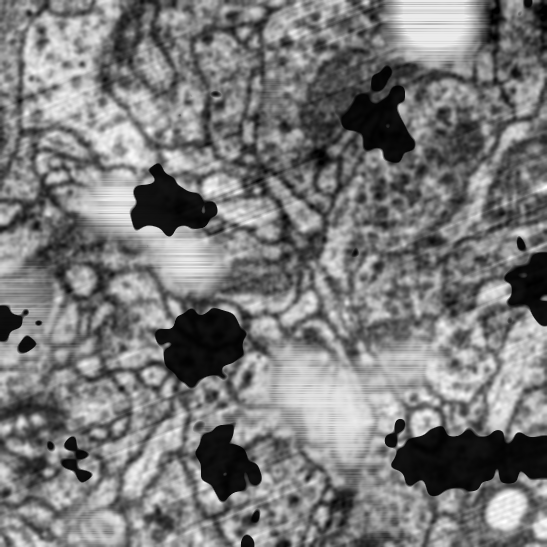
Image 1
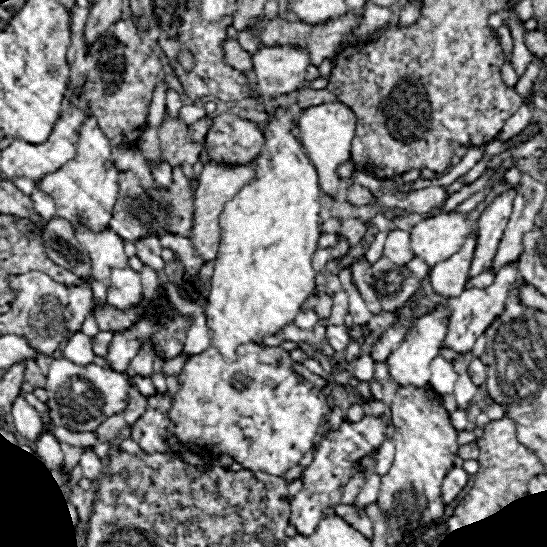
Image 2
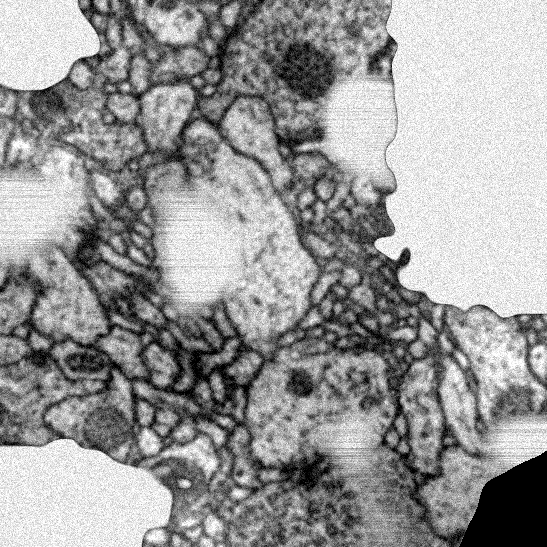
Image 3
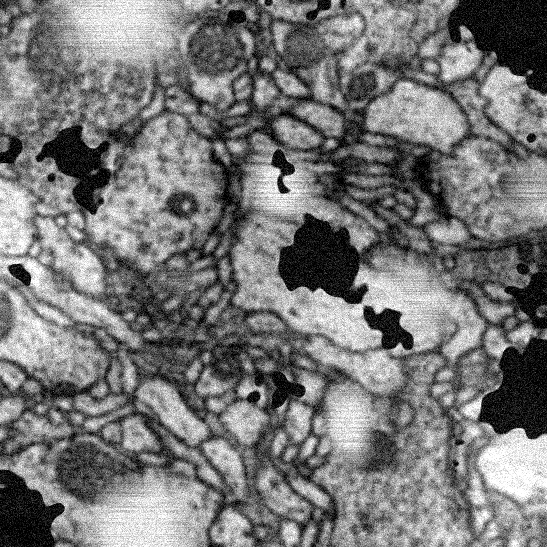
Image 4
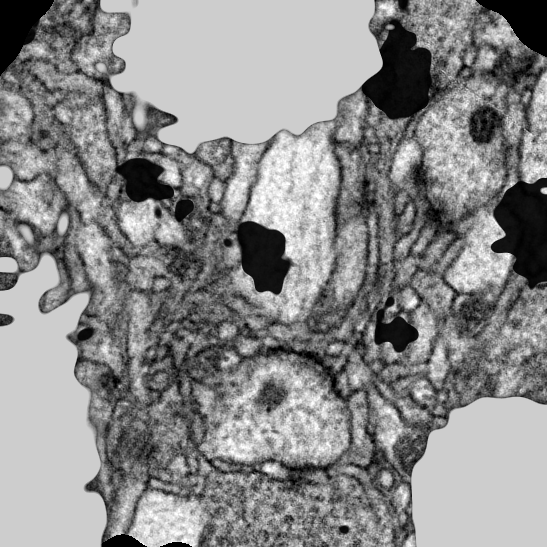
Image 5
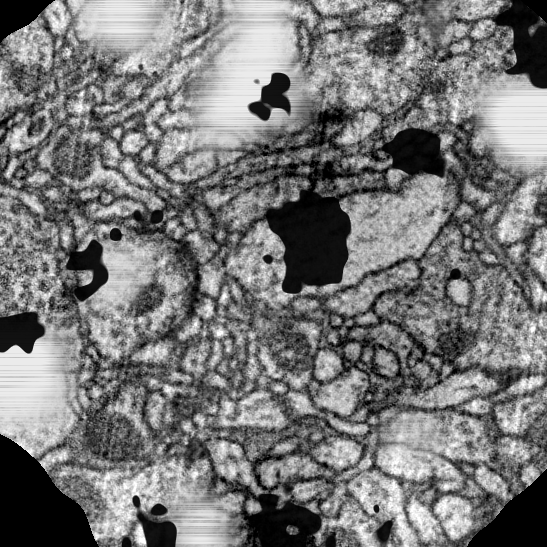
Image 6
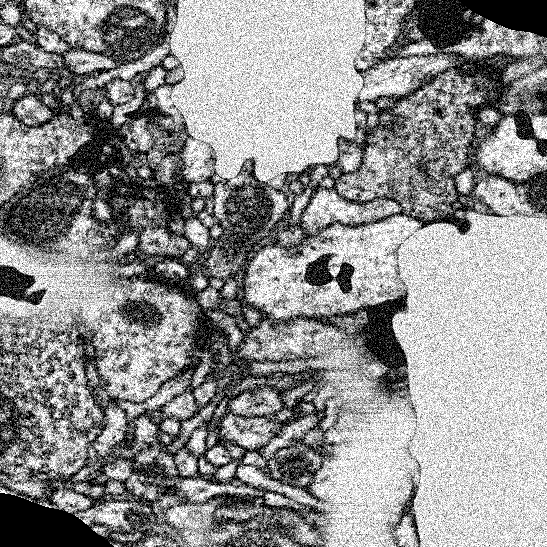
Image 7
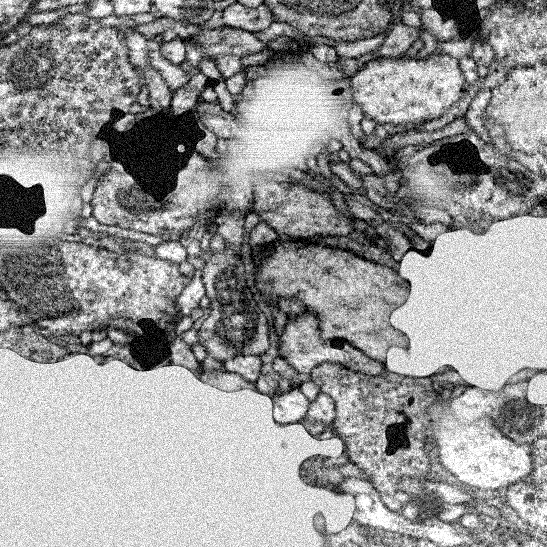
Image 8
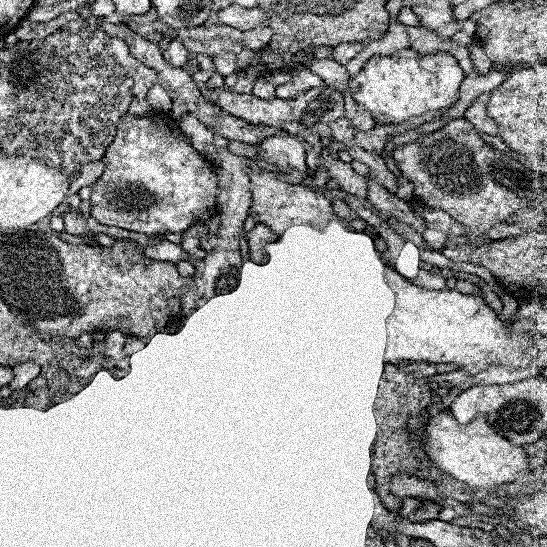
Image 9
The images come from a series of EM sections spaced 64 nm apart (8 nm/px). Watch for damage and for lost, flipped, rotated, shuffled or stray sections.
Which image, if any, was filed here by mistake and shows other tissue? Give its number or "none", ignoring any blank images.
1

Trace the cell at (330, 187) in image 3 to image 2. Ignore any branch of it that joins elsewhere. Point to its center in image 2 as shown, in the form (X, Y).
(354, 229)

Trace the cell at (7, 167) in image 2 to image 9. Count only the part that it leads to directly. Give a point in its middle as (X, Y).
(436, 12)

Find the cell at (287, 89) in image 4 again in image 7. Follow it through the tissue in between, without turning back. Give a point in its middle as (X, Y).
(294, 431)

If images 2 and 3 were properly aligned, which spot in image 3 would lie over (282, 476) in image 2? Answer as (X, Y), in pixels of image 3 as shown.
(386, 442)

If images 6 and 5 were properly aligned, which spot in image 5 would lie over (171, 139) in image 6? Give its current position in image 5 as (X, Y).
(421, 355)

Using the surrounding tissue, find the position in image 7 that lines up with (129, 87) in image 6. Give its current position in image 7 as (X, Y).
(240, 507)

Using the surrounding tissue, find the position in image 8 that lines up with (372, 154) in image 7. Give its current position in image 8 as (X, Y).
(342, 413)

